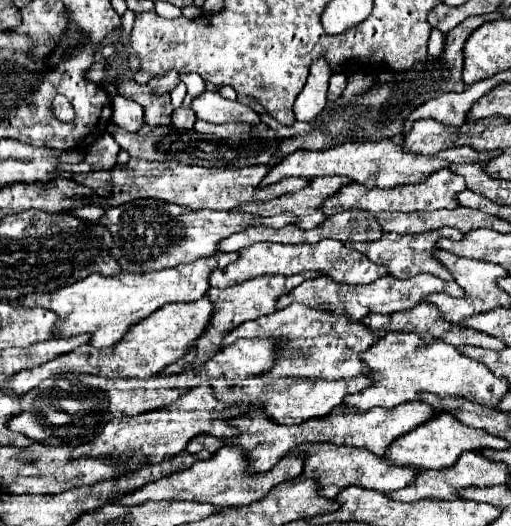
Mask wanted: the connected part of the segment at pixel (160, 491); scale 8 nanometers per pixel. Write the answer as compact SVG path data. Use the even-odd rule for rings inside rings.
M224 445L218 453L212 455L208 461L196 461L190 469L172 473L170 477L164 477L154 483L146 483L140 487L140 491L132 491L132 495L124 495L120 499L120 505L136 505L146 501L164 501L164 499L176 499L176 501L198 501L198 503L210 503L216 507L232 507L232 505L248 505L254 501L260 501L274 485L296 479L302 475L304 457L302 455L286 455L266 473L248 473L248 461L240 447Z

